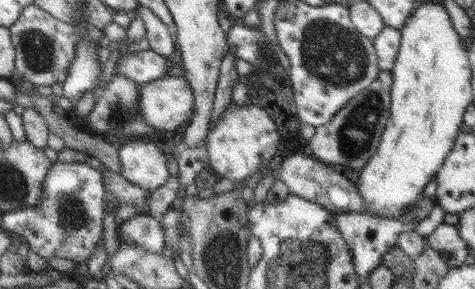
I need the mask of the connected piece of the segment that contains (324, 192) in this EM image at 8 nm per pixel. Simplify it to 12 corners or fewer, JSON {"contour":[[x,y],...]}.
{"contour":[[293,154],[278,178],[332,213],[366,212],[340,169]]}

